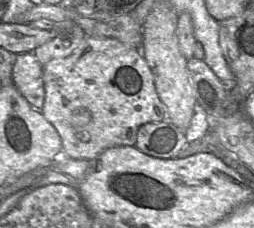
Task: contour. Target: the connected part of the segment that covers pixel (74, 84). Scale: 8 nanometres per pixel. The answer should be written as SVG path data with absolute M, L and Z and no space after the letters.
M87 37L70 56L50 61L43 66L43 85L45 90L45 98L40 112L58 132L61 139L63 154L72 159L94 161L106 149L116 146L135 146L137 131L142 124L151 122L158 123L161 121L170 122L165 106L160 101L156 92L153 73L143 57L141 50L131 48L130 46L114 38Z

